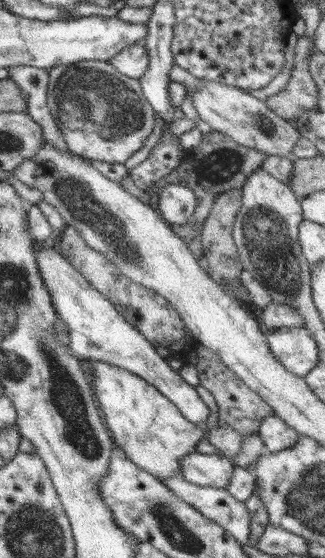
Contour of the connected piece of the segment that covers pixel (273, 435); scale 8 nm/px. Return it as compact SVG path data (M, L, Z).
M275 414L261 421L257 433L265 445L264 450L273 453L295 447L299 439L299 434Z

